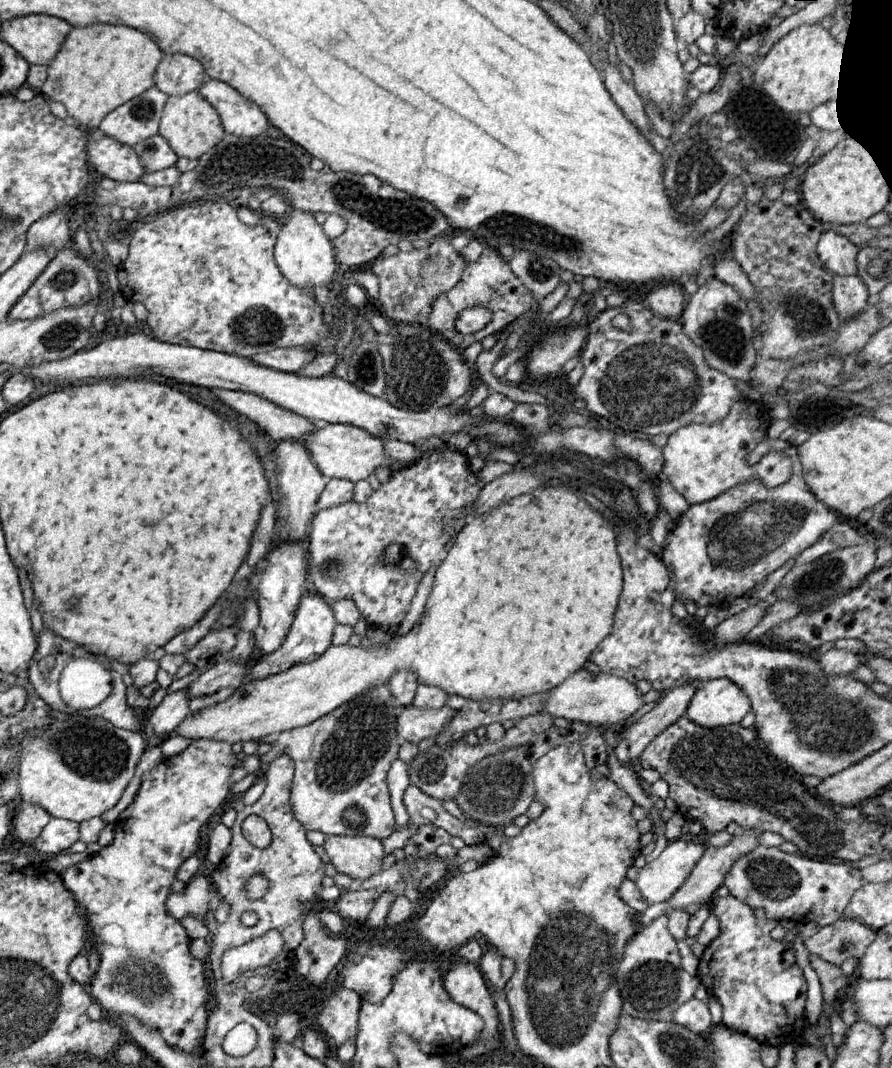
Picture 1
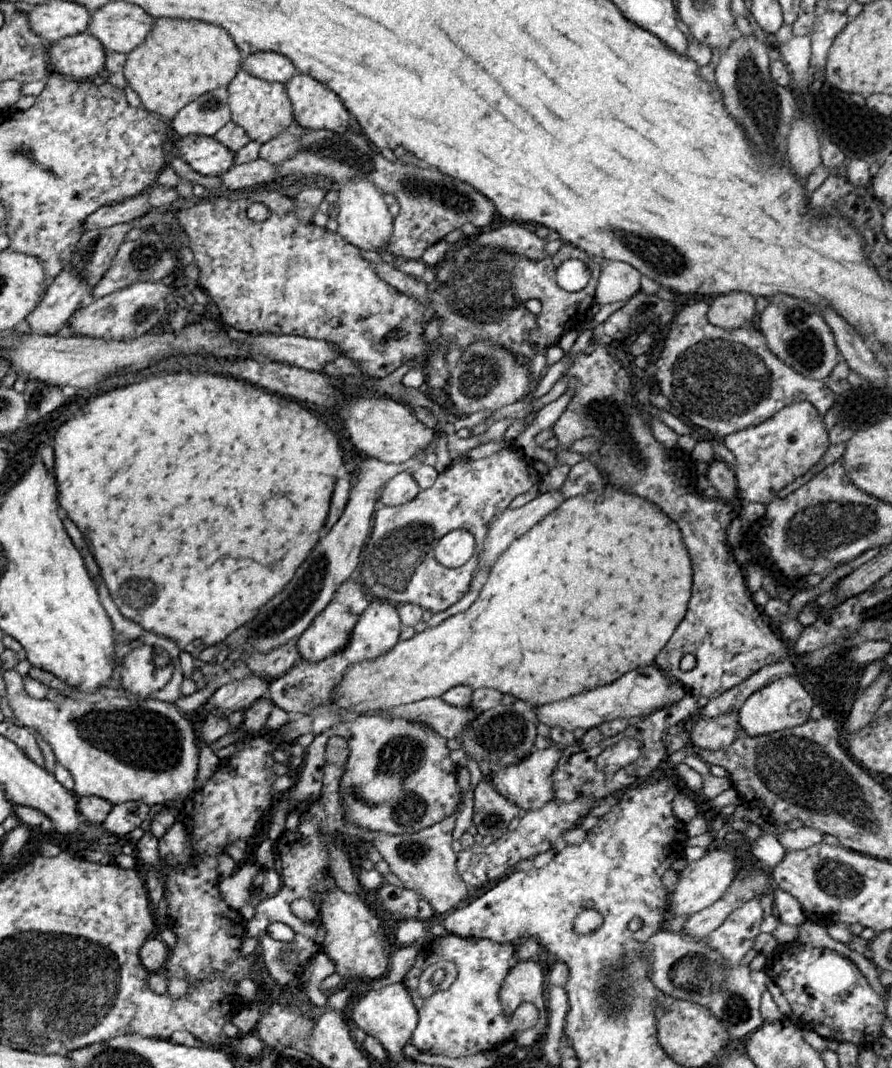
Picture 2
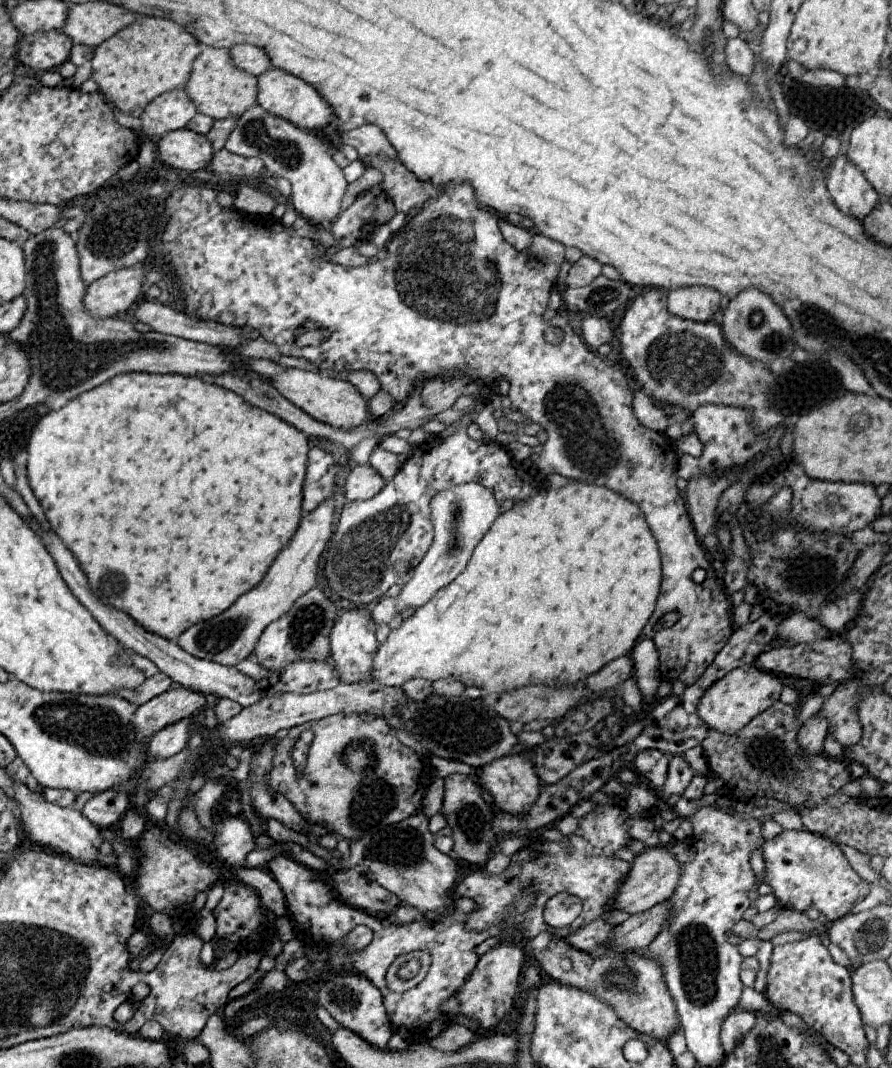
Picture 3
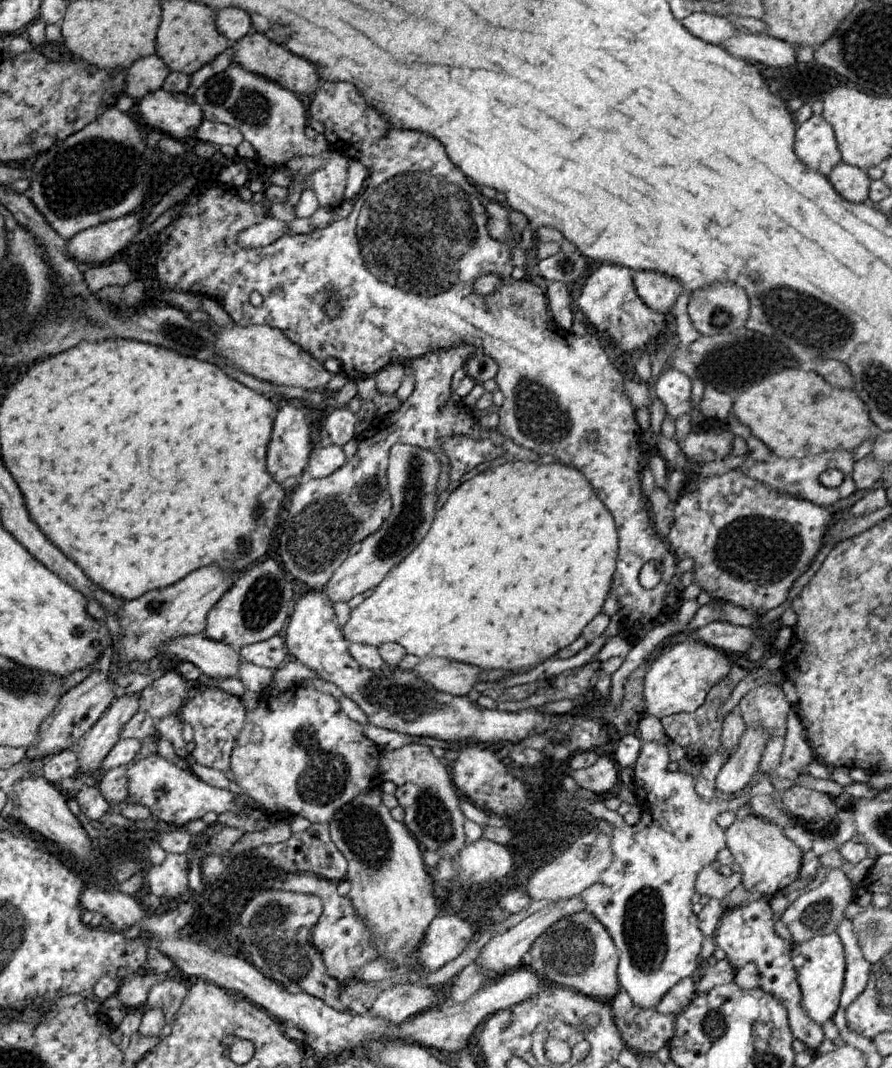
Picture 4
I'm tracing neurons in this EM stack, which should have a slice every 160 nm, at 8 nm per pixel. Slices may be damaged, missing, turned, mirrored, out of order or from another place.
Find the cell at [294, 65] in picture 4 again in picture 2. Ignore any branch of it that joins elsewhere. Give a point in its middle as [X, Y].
[316, 107]

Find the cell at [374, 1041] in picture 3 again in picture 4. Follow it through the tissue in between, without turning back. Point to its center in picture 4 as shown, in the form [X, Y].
[276, 928]

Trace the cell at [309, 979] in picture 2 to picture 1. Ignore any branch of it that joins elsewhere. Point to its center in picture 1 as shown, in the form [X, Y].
[292, 1062]

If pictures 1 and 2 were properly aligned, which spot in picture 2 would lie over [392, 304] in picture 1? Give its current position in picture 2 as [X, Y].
[461, 293]

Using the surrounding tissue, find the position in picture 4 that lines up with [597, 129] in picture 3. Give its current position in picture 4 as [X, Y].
[564, 97]

